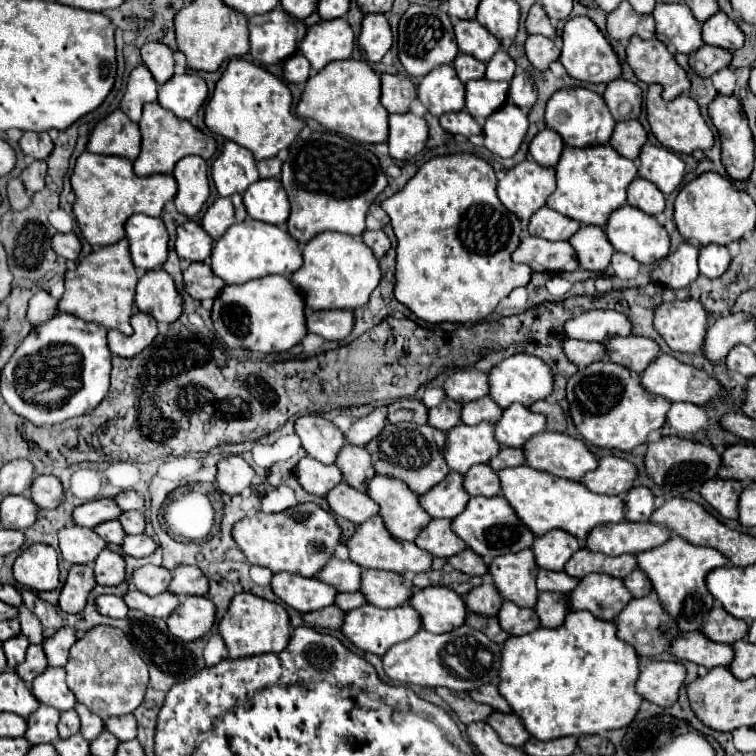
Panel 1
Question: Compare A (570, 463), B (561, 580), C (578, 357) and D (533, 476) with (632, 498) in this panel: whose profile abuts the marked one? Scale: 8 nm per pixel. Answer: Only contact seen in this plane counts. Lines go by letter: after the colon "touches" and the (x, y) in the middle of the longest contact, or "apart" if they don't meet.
A: apart
B: apart
C: apart
D: touches (625, 508)

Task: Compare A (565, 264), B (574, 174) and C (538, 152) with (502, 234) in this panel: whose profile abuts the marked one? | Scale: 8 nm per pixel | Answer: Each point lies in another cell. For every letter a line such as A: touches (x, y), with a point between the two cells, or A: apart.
A: touches (519, 262)
B: apart
C: apart

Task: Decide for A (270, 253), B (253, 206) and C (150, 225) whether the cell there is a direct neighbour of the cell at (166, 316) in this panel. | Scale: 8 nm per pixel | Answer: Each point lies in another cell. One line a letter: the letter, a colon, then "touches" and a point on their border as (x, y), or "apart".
A: apart
B: apart
C: touches (150, 269)

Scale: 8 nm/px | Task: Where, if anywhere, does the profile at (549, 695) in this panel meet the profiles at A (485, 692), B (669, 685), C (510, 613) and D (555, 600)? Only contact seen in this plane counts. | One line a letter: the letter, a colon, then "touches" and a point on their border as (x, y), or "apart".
A: touches (504, 698)
B: touches (635, 686)
C: touches (525, 633)
D: touches (558, 625)

